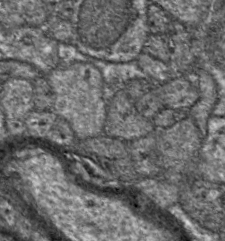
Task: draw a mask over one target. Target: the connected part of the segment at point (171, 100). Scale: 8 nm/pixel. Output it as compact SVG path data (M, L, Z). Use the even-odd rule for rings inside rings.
M185 76L155 85L150 91L154 91L167 109L189 110L199 99L197 88Z

